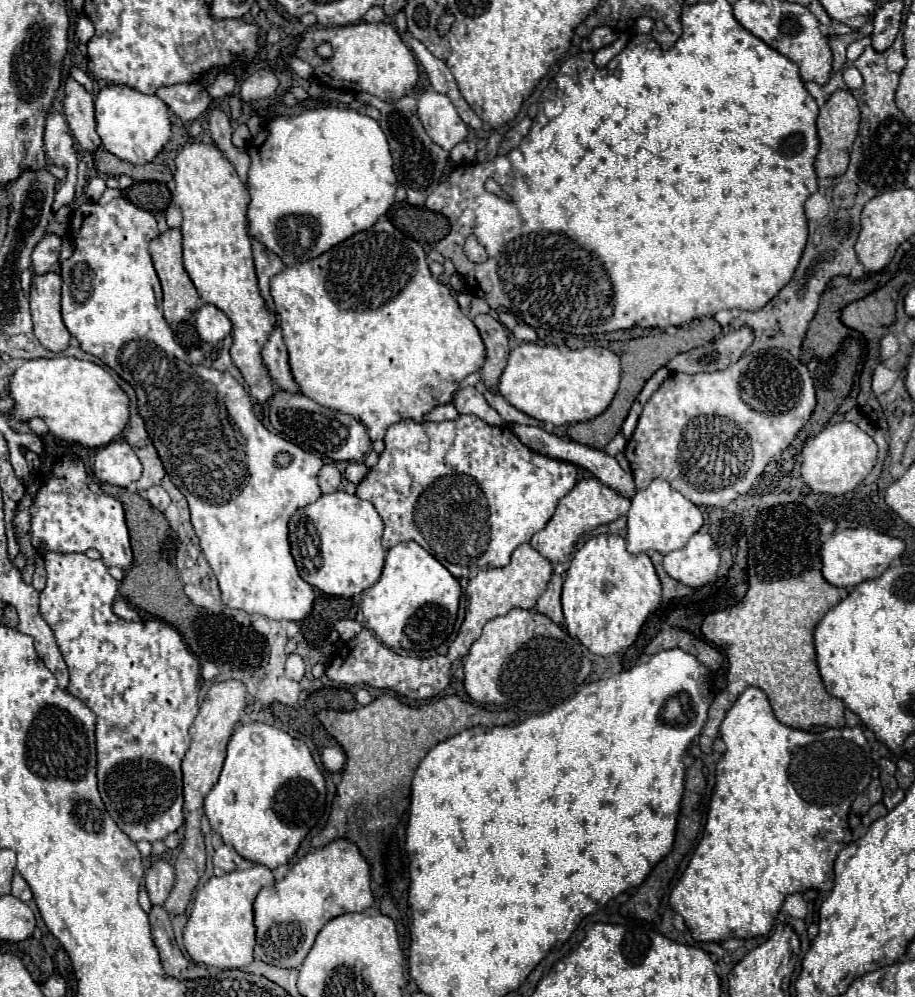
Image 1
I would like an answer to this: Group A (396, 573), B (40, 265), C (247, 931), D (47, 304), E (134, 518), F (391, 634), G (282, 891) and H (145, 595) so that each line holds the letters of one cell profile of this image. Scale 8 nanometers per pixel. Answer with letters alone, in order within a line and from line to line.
A F
B
C
D
E H
G

